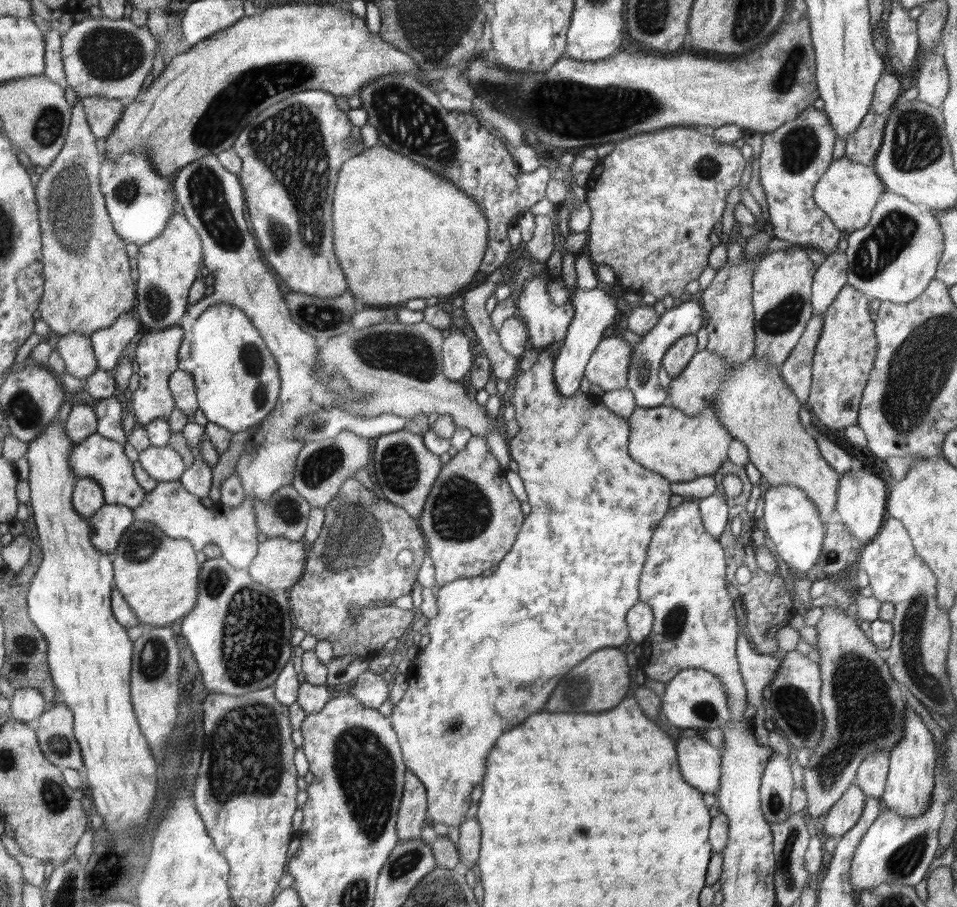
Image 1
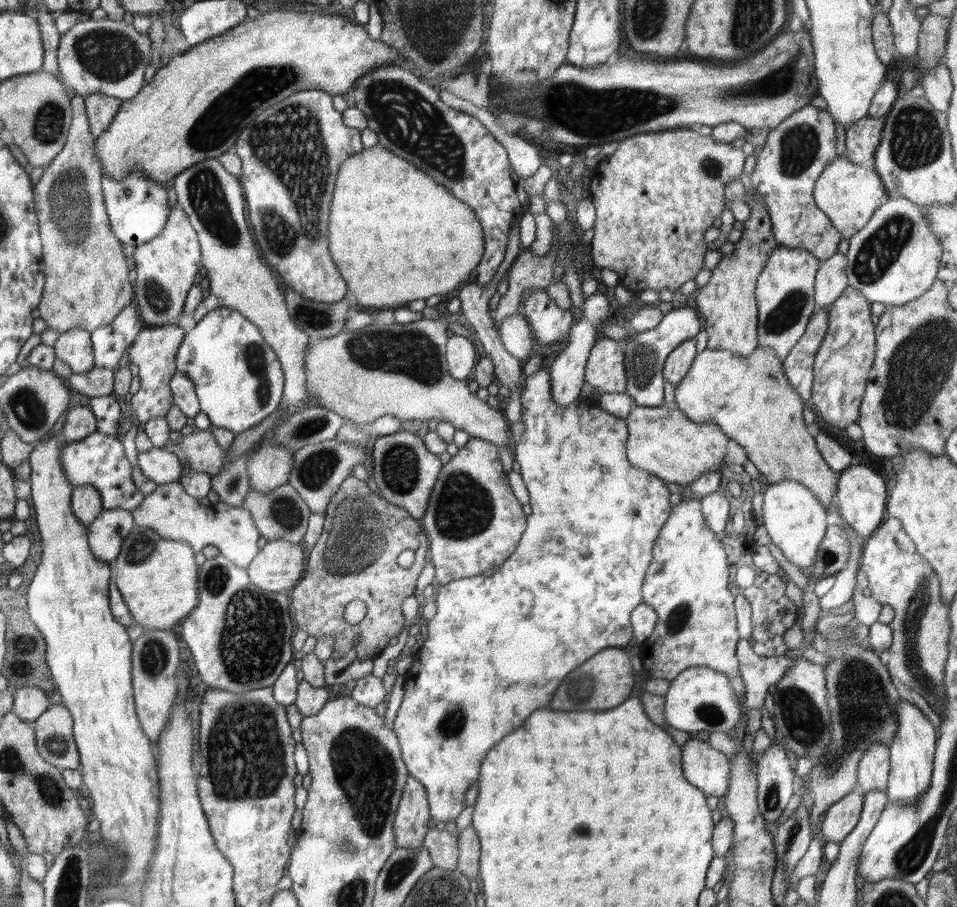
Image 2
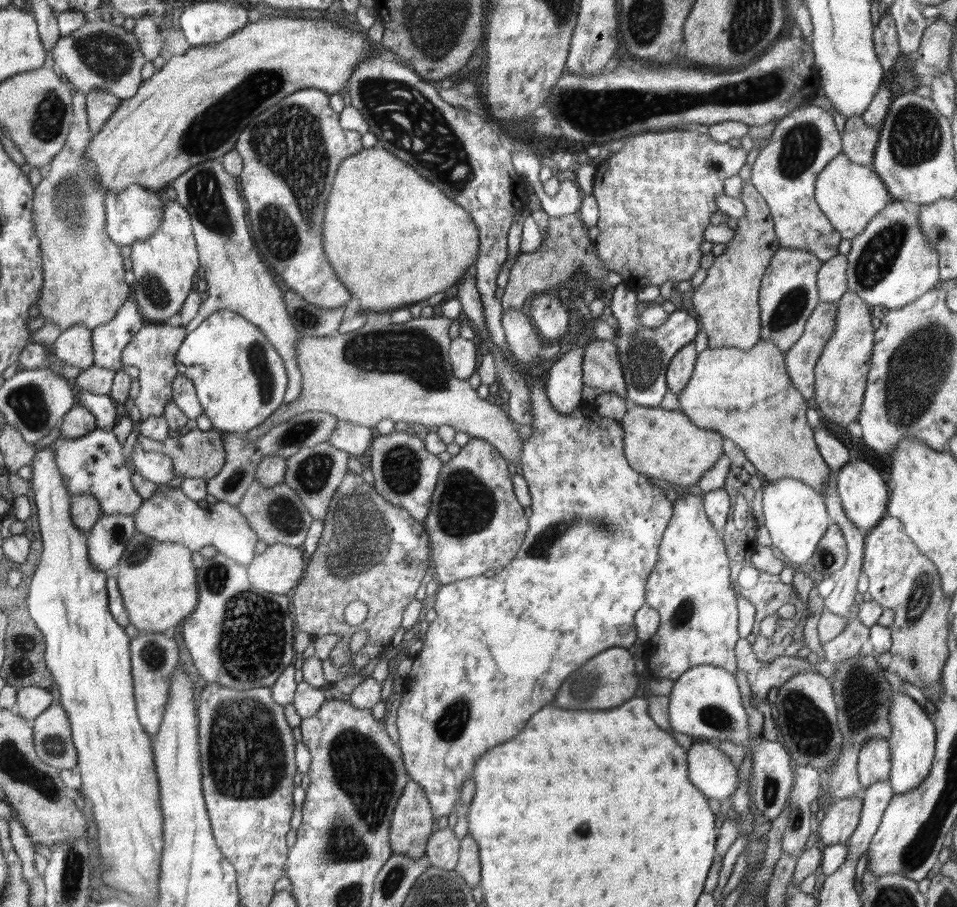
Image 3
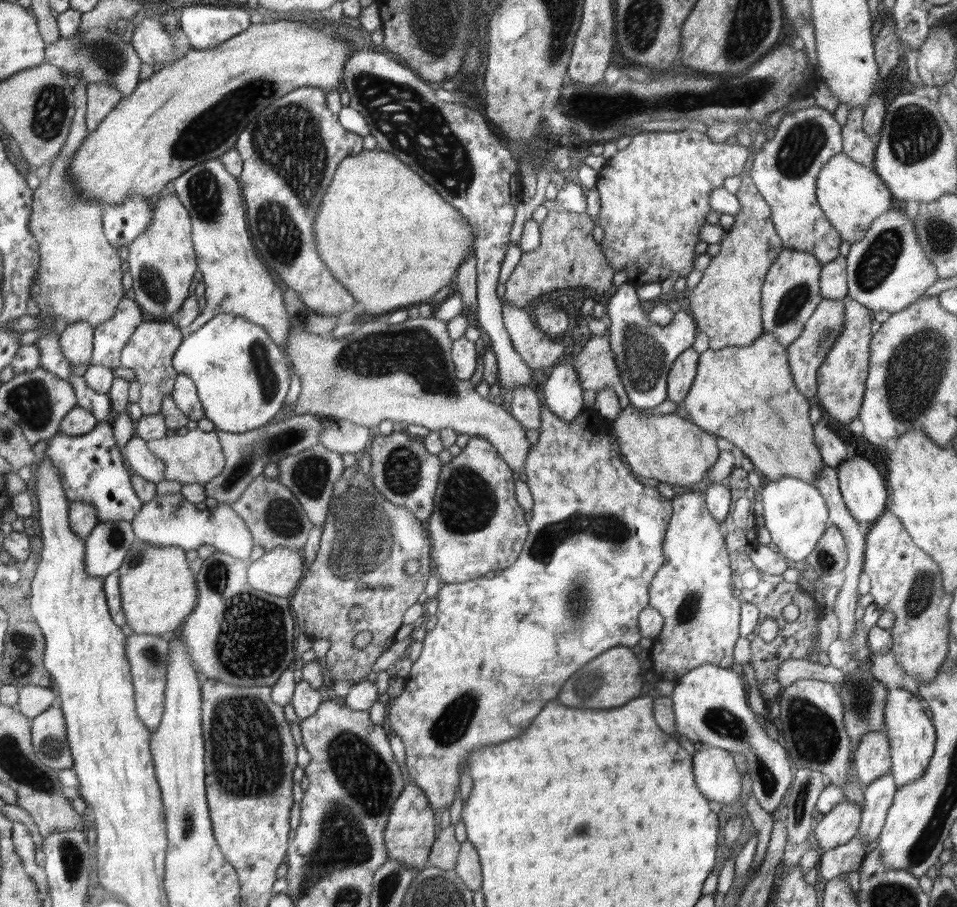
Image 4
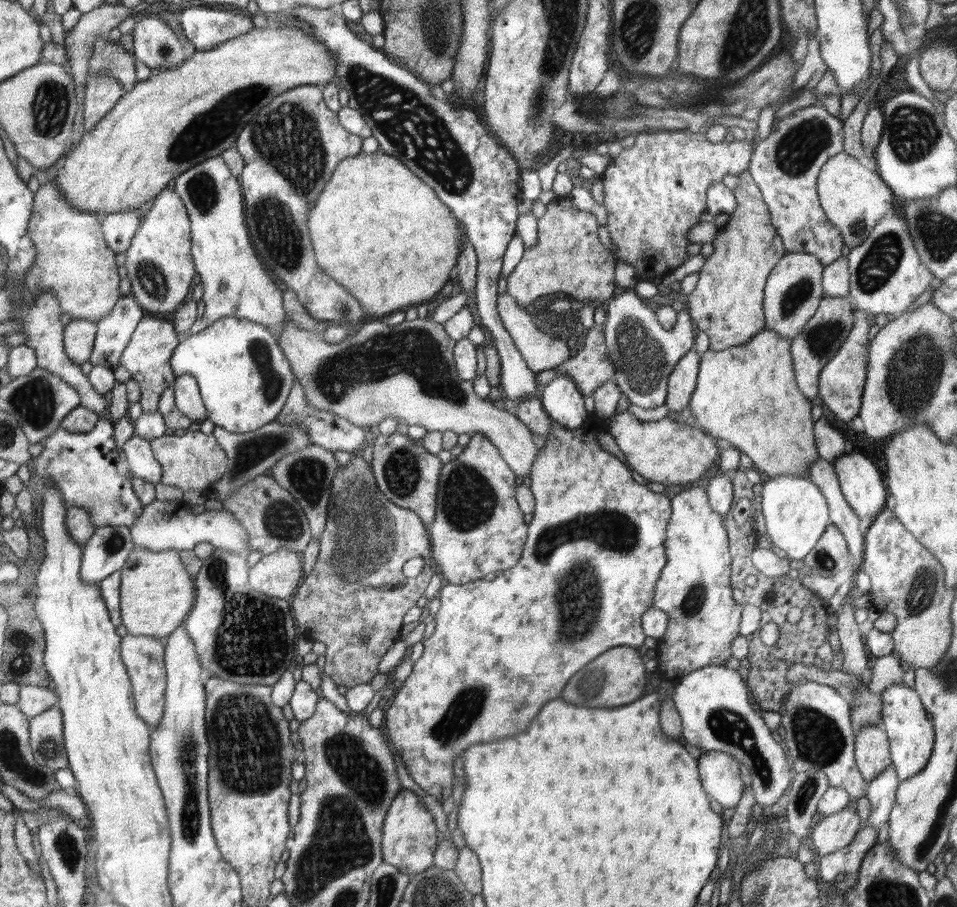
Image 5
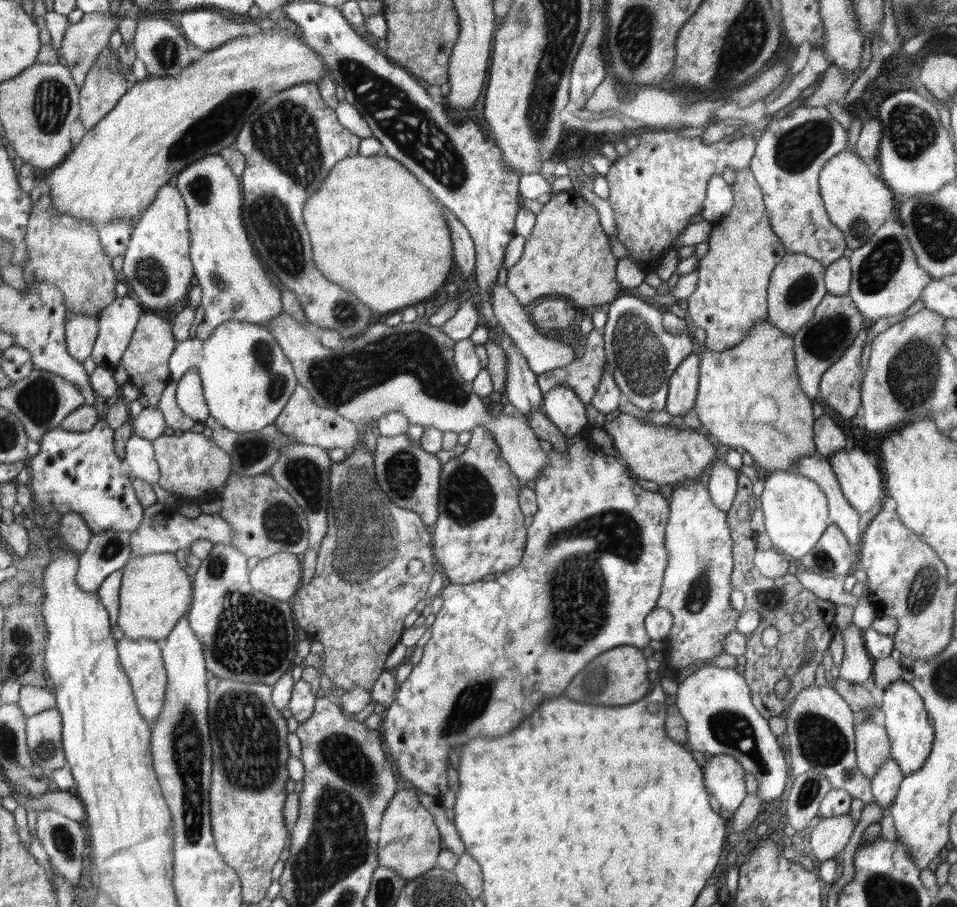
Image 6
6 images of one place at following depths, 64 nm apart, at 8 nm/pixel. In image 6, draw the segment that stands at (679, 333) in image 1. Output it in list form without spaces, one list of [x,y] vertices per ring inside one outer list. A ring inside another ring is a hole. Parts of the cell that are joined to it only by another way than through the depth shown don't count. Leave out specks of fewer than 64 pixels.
[[[618,296],[607,304],[607,309],[607,322],[602,330],[607,372],[616,381],[625,400],[646,412],[664,409],[670,378],[694,348],[691,323],[687,317],[681,316],[686,320],[688,330],[669,334],[662,325],[662,311],[634,296]]]

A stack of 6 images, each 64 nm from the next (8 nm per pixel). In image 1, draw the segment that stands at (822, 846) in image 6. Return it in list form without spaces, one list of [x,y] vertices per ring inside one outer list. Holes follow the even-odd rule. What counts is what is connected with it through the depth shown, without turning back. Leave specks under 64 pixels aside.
[[[852,784],[834,804],[829,814],[821,819],[825,832],[835,838],[846,834],[861,818],[866,798],[857,784]]]

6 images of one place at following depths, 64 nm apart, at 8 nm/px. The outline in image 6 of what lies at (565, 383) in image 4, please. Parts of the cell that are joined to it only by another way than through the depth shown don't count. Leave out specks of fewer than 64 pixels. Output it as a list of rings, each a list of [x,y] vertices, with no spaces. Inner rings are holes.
[[[560,383],[546,391],[541,408],[565,437],[579,434],[588,424],[586,412],[589,406],[582,403],[574,389],[568,385]]]

